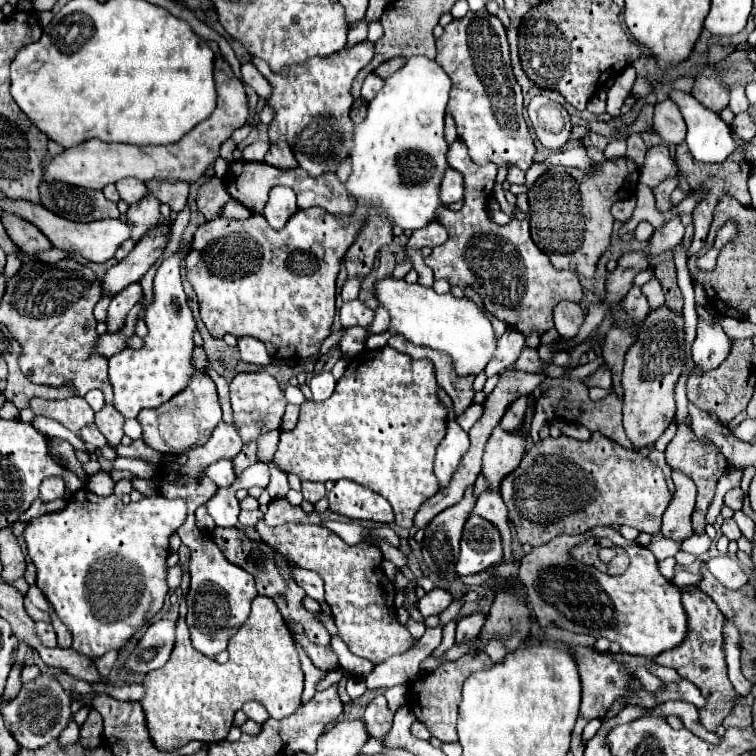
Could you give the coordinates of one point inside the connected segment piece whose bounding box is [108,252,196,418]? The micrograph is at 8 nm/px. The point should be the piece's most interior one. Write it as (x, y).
(145, 378)

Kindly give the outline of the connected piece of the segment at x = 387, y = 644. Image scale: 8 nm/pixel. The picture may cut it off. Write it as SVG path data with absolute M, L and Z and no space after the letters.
M258 522L256 530L266 544L288 556L292 564L320 574L326 590L326 604L332 610L338 636L346 642L352 654L380 664L390 656L412 648L414 642L410 632L396 618L396 590L382 570L382 554L378 548L366 544L350 546L332 530L316 524L282 524L270 528L264 522Z

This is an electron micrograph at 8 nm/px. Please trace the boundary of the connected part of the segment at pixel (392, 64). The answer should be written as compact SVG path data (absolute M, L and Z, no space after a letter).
M394 58L394 60L388 60L388 62L380 64L380 70L376 70L376 74L386 80L386 78L392 76L398 68L402 68L402 64L406 64L406 60L408 60L408 58Z

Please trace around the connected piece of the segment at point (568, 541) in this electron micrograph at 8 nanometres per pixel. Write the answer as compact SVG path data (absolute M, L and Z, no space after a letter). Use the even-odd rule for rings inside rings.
M594 528L580 536L568 536L568 534L556 536L548 544L538 546L530 554L526 554L520 560L520 564L522 566L518 568L518 578L520 582L524 582L530 608L540 626L556 626L576 634L592 634L596 638L608 638L610 642L618 642L624 652L644 658L654 658L664 650L676 648L686 636L686 612L682 608L678 588L674 588L672 582L664 580L664 576L658 570L658 560L648 548L622 538L618 530ZM588 538L608 538L616 546L622 546L630 556L630 568L622 576L610 576L610 574L602 574L596 568L586 568L582 562L574 560L570 556L570 550Z

